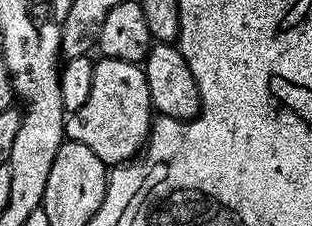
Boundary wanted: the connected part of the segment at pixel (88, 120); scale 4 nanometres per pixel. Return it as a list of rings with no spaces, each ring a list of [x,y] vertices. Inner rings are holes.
[[[102,57],[94,63],[88,103],[65,118],[64,133],[69,140],[92,147],[107,167],[117,167],[135,160],[145,150],[155,120],[145,68],[132,61]]]

